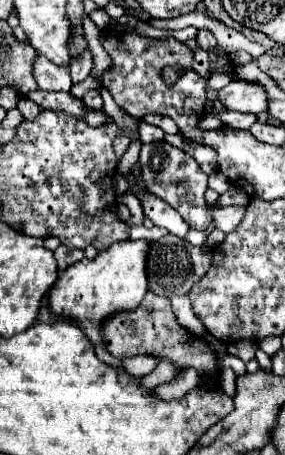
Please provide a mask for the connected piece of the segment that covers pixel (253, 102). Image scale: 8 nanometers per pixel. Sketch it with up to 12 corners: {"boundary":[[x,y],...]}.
{"boundary":[[234,79],[218,91],[232,111],[266,113],[268,95],[258,83]]}

